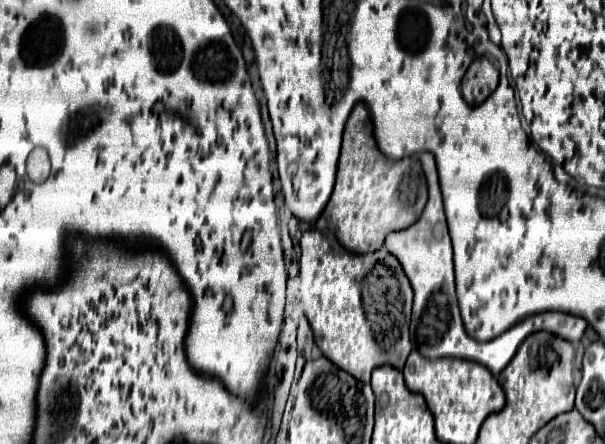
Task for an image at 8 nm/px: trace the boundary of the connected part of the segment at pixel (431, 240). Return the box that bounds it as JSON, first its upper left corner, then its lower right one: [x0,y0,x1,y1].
[385,152,587,376]

